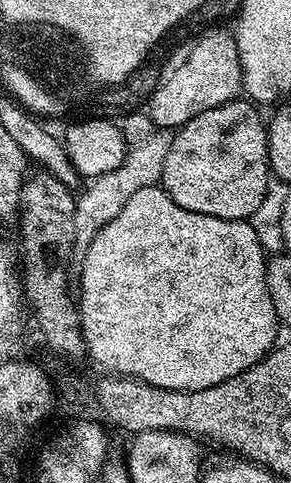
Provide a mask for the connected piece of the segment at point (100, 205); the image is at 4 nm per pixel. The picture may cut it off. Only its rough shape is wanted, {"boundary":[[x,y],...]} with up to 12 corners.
{"boundary":[[156,131],[75,199],[76,250],[162,182],[171,138]]}

